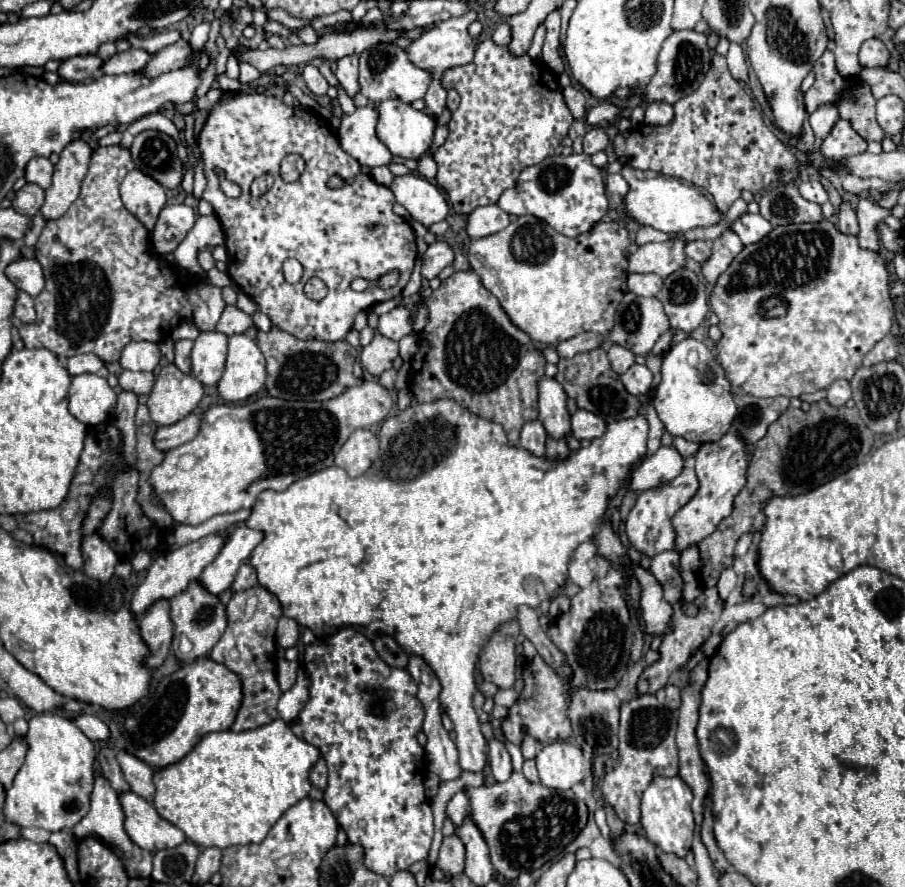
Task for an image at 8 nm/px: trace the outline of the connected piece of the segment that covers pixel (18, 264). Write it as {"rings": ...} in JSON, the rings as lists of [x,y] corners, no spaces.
{"rings":[[[20,256],[18,260],[10,262],[6,268],[6,276],[16,288],[28,292],[32,298],[38,296],[44,288],[42,266],[38,264],[38,260],[32,260],[32,258]]]}

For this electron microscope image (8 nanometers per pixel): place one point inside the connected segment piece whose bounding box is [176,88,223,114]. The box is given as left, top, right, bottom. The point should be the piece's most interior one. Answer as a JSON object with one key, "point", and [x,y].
{"point":[206,102]}

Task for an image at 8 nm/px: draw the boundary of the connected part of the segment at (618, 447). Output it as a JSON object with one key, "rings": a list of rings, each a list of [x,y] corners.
{"rings":[[[436,400],[428,404],[416,404],[408,406],[404,412],[388,418],[380,428],[380,444],[388,446],[388,462],[382,462],[380,474],[364,474],[360,478],[350,478],[342,468],[330,466],[320,472],[314,472],[302,480],[296,480],[292,486],[288,486],[282,492],[276,490],[264,490],[258,494],[256,504],[250,510],[248,520],[244,522],[248,528],[264,532],[264,540],[254,548],[254,552],[248,558],[248,564],[258,574],[258,584],[264,586],[268,592],[272,592],[282,606],[282,614],[296,620],[298,624],[310,628],[318,638],[330,636],[332,632],[354,626],[360,630],[366,630],[366,636],[392,636],[398,646],[412,656],[420,656],[426,660],[426,664],[436,672],[442,692],[440,692],[440,704],[442,710],[448,714],[448,718],[460,720],[454,722],[456,732],[456,746],[460,752],[460,768],[478,772],[486,764],[486,740],[480,732],[478,716],[472,708],[472,696],[476,692],[474,682],[474,668],[480,648],[486,644],[486,640],[492,636],[496,626],[502,622],[514,620],[516,608],[520,604],[526,604],[530,608],[538,608],[542,600],[552,598],[562,584],[566,584],[568,578],[568,560],[574,552],[574,548],[584,542],[592,540],[598,520],[602,520],[608,500],[618,492],[618,488],[628,480],[628,474],[632,468],[642,460],[646,454],[646,440],[648,440],[648,420],[644,414],[638,414],[634,418],[618,420],[608,424],[608,430],[602,438],[592,440],[588,448],[580,448],[578,452],[572,452],[566,460],[548,460],[548,458],[536,458],[530,452],[510,446],[506,440],[506,434],[500,424],[484,420],[458,404],[454,400]]]}

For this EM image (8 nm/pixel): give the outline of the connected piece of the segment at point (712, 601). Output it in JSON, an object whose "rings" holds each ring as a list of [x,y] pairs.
{"rings":[[[716,588],[704,590],[694,602],[676,604],[676,606],[674,606],[674,630],[664,636],[664,640],[662,640],[662,644],[660,644],[660,650],[658,650],[660,658],[658,658],[654,664],[650,664],[650,666],[644,668],[644,672],[642,672],[640,680],[638,680],[638,686],[636,686],[636,690],[638,690],[640,696],[644,696],[644,694],[656,694],[660,688],[664,688],[664,686],[668,684],[670,676],[672,676],[672,674],[690,658],[690,654],[692,654],[696,648],[700,648],[700,646],[704,644],[704,640],[710,636],[712,626],[718,622],[722,610],[724,610],[724,602],[718,598]]]}

